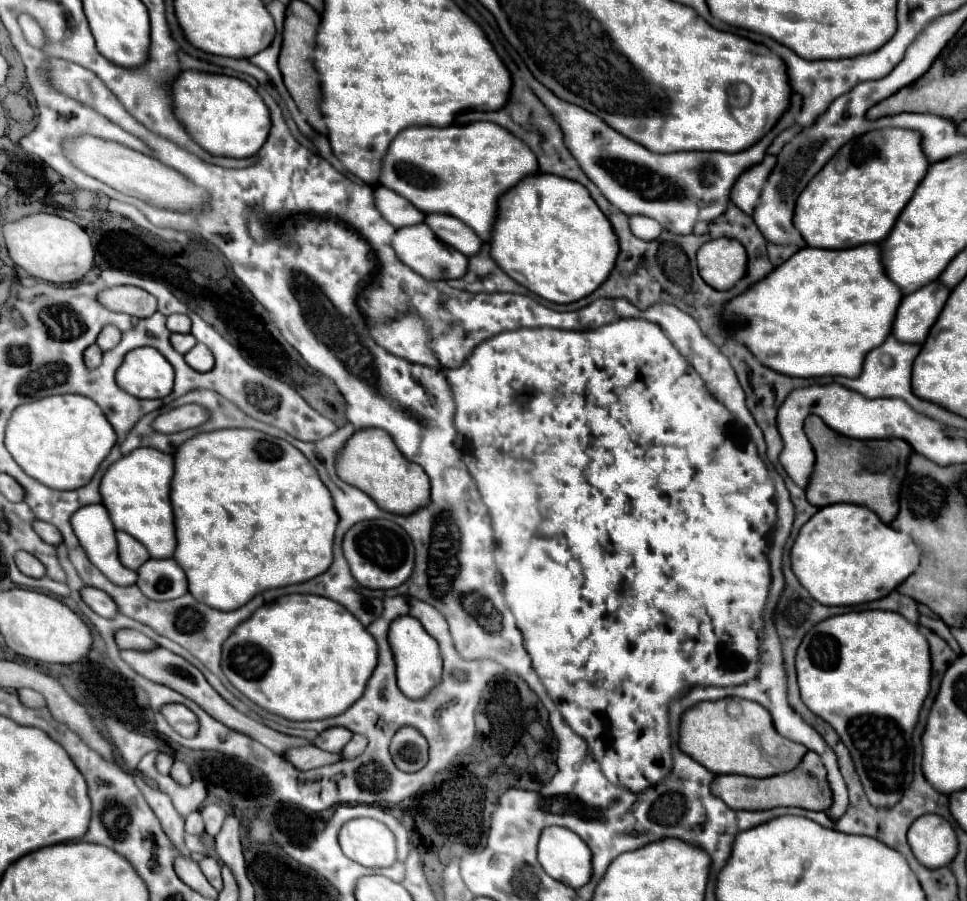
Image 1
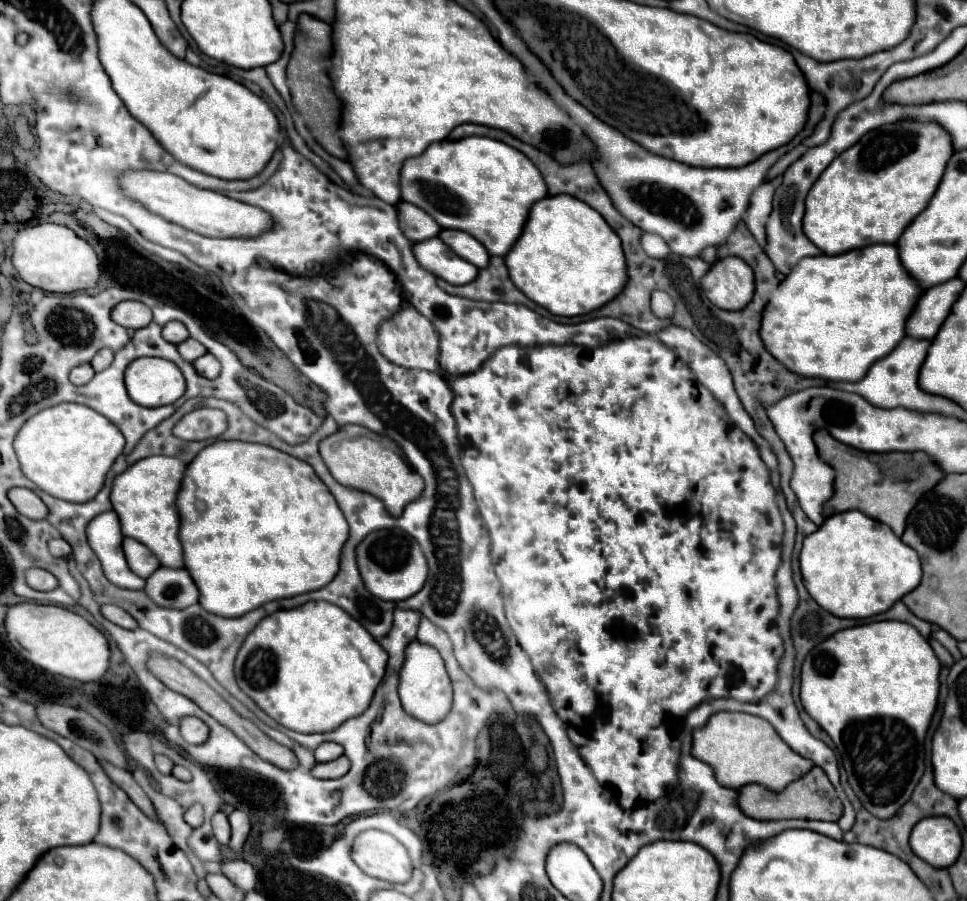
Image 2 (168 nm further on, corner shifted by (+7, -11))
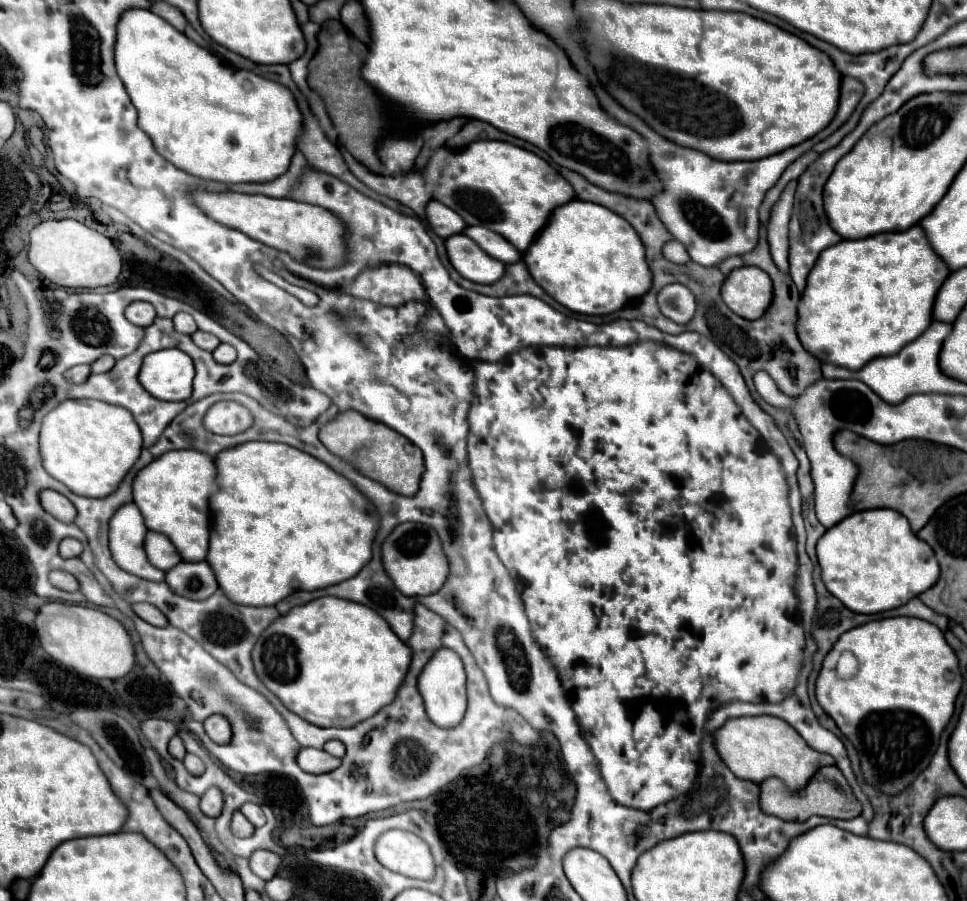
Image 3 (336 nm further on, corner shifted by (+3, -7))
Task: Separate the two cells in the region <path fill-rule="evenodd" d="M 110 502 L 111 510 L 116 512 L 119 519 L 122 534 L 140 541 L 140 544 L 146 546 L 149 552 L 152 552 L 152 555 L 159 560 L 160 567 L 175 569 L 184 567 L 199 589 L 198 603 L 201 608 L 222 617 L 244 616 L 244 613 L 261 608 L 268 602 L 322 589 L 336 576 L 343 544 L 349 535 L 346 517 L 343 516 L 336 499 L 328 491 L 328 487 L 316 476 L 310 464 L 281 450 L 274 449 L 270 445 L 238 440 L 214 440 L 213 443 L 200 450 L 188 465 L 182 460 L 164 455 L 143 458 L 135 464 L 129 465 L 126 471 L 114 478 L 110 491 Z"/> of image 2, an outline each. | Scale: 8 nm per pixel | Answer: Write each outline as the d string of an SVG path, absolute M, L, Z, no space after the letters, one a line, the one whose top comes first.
M214 440L196 454L195 458L186 465L181 485L176 497L176 509L180 520L178 536L183 549L183 567L188 571L199 589L201 608L222 617L240 617L256 608L261 608L268 602L290 598L305 593L317 591L330 583L339 569L340 555L349 535L346 517L336 503L332 493L324 482L316 476L310 464L299 458L288 455L270 445L243 442L238 440Z
M164 455L143 458L118 474L112 482L110 502L125 537L140 541L159 560L160 567L183 567L183 549L178 536L180 520L176 497L186 463Z

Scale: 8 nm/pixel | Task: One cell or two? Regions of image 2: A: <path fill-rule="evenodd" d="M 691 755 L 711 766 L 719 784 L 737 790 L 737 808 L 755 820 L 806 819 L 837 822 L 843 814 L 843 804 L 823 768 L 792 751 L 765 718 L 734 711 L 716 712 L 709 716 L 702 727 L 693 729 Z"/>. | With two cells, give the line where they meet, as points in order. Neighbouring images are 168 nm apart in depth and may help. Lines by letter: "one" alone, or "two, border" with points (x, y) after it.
A: two, border (815, 765), (788, 783), (780, 791), (774, 791), (759, 783), (746, 783), (737, 790)

